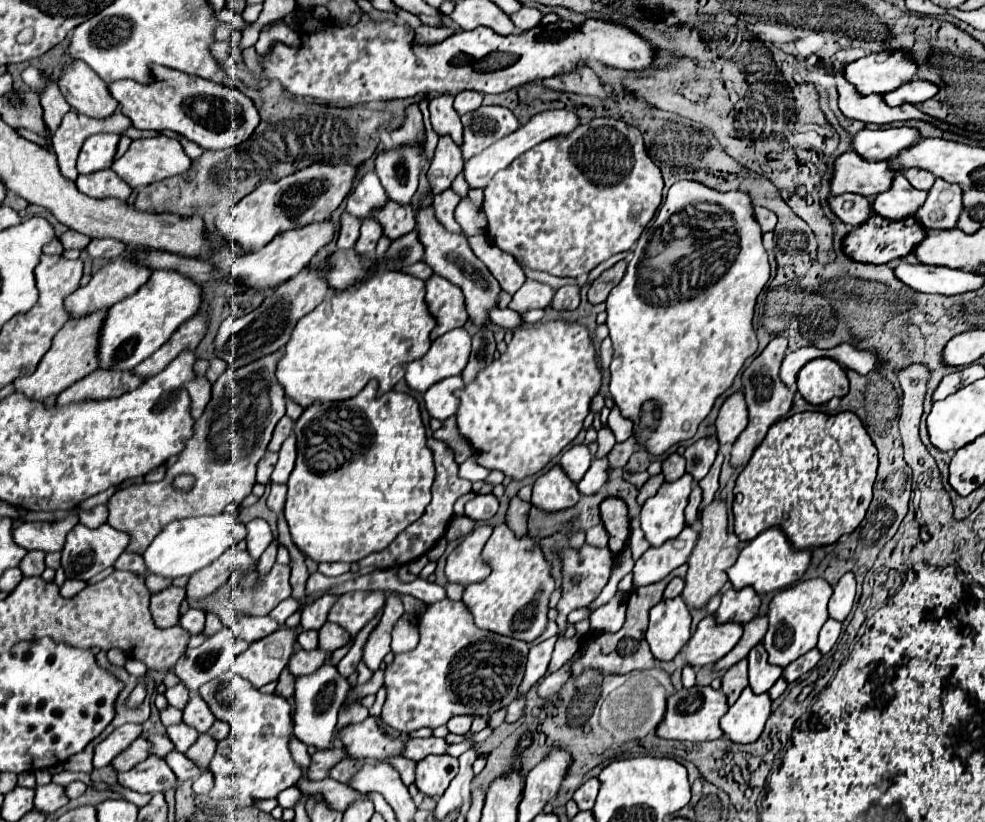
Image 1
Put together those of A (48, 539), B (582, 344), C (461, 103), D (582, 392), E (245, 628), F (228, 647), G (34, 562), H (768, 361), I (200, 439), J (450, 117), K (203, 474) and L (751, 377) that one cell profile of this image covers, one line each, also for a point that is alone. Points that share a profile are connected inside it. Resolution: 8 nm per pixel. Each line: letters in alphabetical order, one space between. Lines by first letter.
A
B D
C
E
F
G
H L
I K
J

